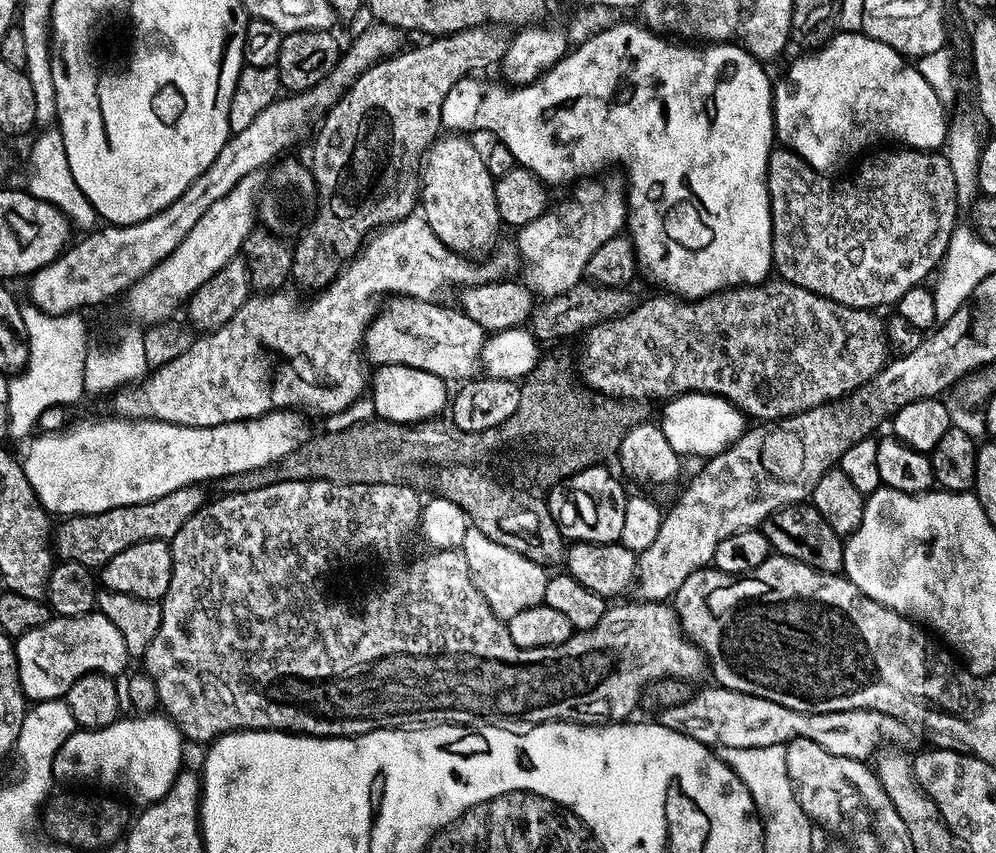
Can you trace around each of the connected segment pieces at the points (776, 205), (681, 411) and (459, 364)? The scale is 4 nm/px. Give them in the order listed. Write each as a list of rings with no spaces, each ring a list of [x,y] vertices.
[[[783,146],[773,147],[770,158],[768,159],[768,197],[770,198],[770,210],[772,211],[772,267],[774,269],[775,275],[779,277],[779,279],[790,282],[794,286],[802,286],[806,290],[810,290],[819,296],[830,298],[842,306],[880,310],[880,307],[882,307],[883,304],[888,304],[888,306],[896,305],[902,298],[902,294],[906,294],[906,290],[921,287],[921,285],[927,281],[924,279],[926,279],[928,275],[931,277],[933,273],[935,273],[937,269],[941,267],[941,260],[947,254],[947,246],[952,238],[952,233],[958,227],[958,221],[956,221],[956,210],[958,210],[958,203],[956,199],[955,178],[950,166],[950,162],[947,160],[944,154],[941,154],[936,150],[921,150],[918,148],[905,148],[903,146],[896,146],[893,147],[893,149],[893,152],[880,152],[876,157],[873,158],[873,160],[866,161],[865,164],[857,170],[856,177],[854,177],[853,180],[832,181],[831,179],[833,177],[831,175],[822,172],[815,172],[814,169],[812,169],[812,167],[809,166],[808,163],[806,163],[806,161],[801,158],[801,156],[798,155],[798,153],[792,152],[789,150],[789,148]]]
[[[687,392],[685,396],[673,396],[663,405],[664,413],[658,416],[666,442],[674,446],[681,458],[700,456],[711,458],[725,452],[746,431],[746,417],[726,398],[712,396],[708,392]]]
[[[398,296],[389,299],[377,311],[376,317],[364,335],[363,355],[373,365],[401,364],[429,371],[447,382],[467,382],[477,375],[482,364],[486,333],[474,318],[467,316],[459,307],[443,308],[445,305],[431,300],[415,300],[409,296]]]

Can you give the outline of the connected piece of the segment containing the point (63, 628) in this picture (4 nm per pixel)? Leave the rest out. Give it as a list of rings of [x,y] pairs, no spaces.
[[[98,611],[81,616],[53,615],[38,630],[15,637],[18,678],[29,701],[58,700],[67,697],[70,686],[87,672],[100,672],[103,676],[119,677],[119,672],[130,663],[126,642],[122,634]]]

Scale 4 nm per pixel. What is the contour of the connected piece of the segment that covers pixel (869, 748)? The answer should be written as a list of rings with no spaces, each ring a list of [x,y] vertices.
[[[711,686],[693,691],[682,706],[659,709],[658,723],[707,744],[709,748],[757,748],[786,745],[794,738],[810,738],[822,750],[851,760],[871,761],[885,746],[908,746],[913,729],[897,716],[887,716],[873,708],[855,708],[845,712],[803,712],[778,706],[754,694],[742,694],[729,688]]]

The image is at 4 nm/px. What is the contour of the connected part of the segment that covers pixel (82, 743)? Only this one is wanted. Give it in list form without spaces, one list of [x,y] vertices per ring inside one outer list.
[[[128,714],[128,717],[126,716],[117,718],[111,724],[101,728],[85,728],[71,732],[62,742],[60,749],[52,754],[50,763],[53,781],[60,783],[61,780],[64,784],[97,784],[100,788],[109,788],[112,791],[109,793],[123,798],[129,805],[156,804],[163,796],[167,796],[172,783],[182,771],[180,763],[184,760],[184,747],[186,747],[184,737],[180,735],[179,728],[163,714]]]

